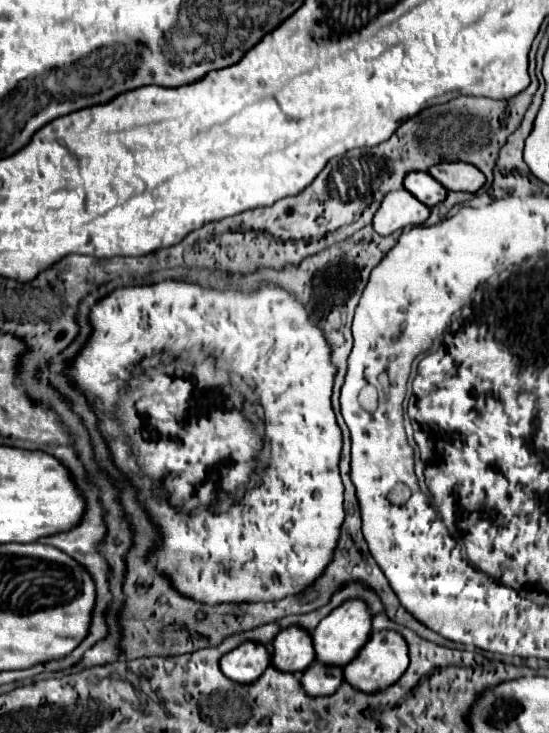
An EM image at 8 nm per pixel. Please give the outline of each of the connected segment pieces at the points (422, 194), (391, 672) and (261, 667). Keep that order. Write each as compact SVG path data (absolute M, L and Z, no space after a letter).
M411 172L405 178L405 188L423 204L427 204L429 208L433 208L435 204L443 202L447 196L447 190L441 188L441 184L437 184L437 180L433 180L427 172Z
M381 630L371 634L369 642L361 648L361 652L343 668L343 674L351 686L363 692L377 692L399 680L407 666L409 666L409 646L405 644L405 638L399 632Z
M243 642L221 658L221 670L225 676L239 684L249 684L261 678L269 664L271 654L261 642Z

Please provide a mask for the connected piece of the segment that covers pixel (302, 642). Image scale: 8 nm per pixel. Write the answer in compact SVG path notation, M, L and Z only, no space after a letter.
M289 626L275 636L273 642L273 666L285 672L303 672L315 662L315 648L311 634L305 628Z

